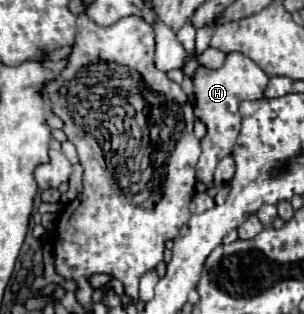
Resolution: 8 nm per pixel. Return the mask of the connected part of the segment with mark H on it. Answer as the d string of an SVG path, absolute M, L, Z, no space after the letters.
M231 52L227 54L227 60L219 70L209 70L205 66L199 66L193 78L193 86L195 86L195 98L197 98L195 116L207 124L207 136L201 140L203 154L199 158L195 172L197 172L197 180L201 180L203 184L211 184L217 162L231 154L231 148L237 140L237 134L241 128L237 106L241 100L255 100L263 96L265 72L259 66L255 66L251 58L239 52Z

